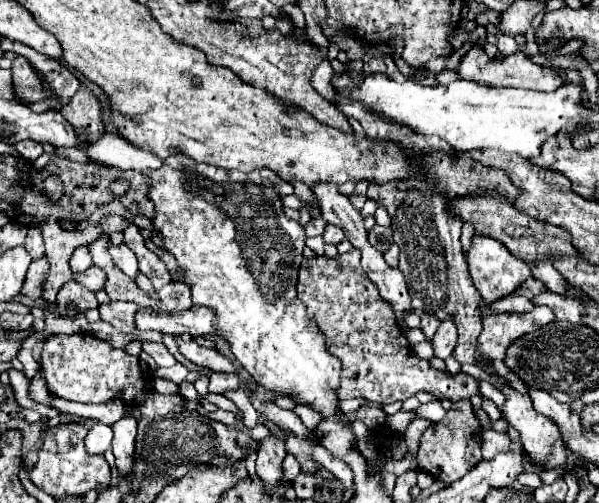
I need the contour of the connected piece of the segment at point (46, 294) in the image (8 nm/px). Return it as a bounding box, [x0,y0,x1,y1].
[39,216,103,302]

